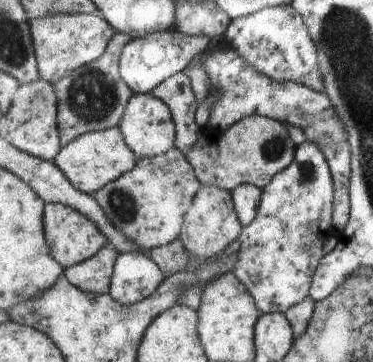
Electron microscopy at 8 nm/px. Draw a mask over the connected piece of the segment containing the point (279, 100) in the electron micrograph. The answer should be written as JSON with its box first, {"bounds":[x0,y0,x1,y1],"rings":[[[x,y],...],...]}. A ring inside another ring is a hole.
{"bounds":[204,43,352,233],"rings":[[[229,43],[227,47],[222,47],[221,52],[210,54],[204,60],[204,66],[209,74],[209,79],[212,81],[210,90],[213,86],[219,87],[220,97],[215,104],[211,106],[209,124],[213,125],[220,133],[226,132],[233,124],[240,122],[243,118],[249,116],[265,116],[283,123],[291,124],[300,127],[307,136],[309,142],[319,146],[328,159],[329,165],[332,168],[334,177],[334,187],[336,189],[334,201],[334,218],[333,225],[337,227],[341,233],[348,225],[350,220],[350,183],[352,175],[352,151],[349,143],[349,132],[342,122],[340,115],[337,113],[336,107],[332,99],[326,93],[317,93],[312,88],[306,85],[295,82],[281,82],[277,83],[269,79],[266,75],[259,73],[257,68],[251,67],[243,56]]]}

